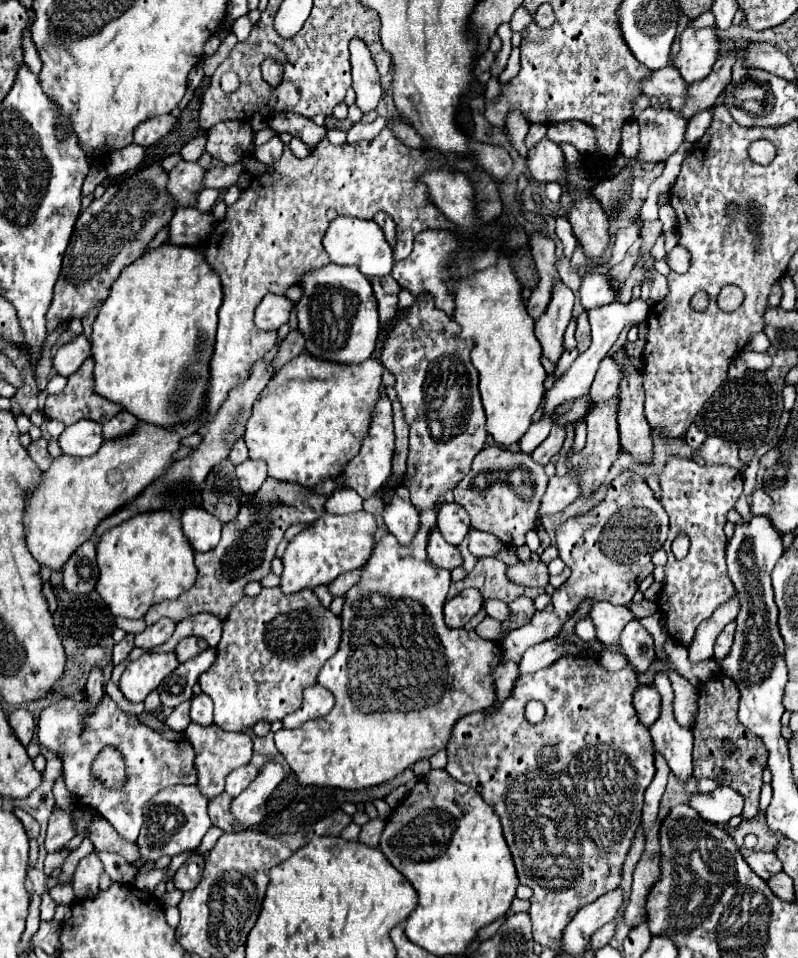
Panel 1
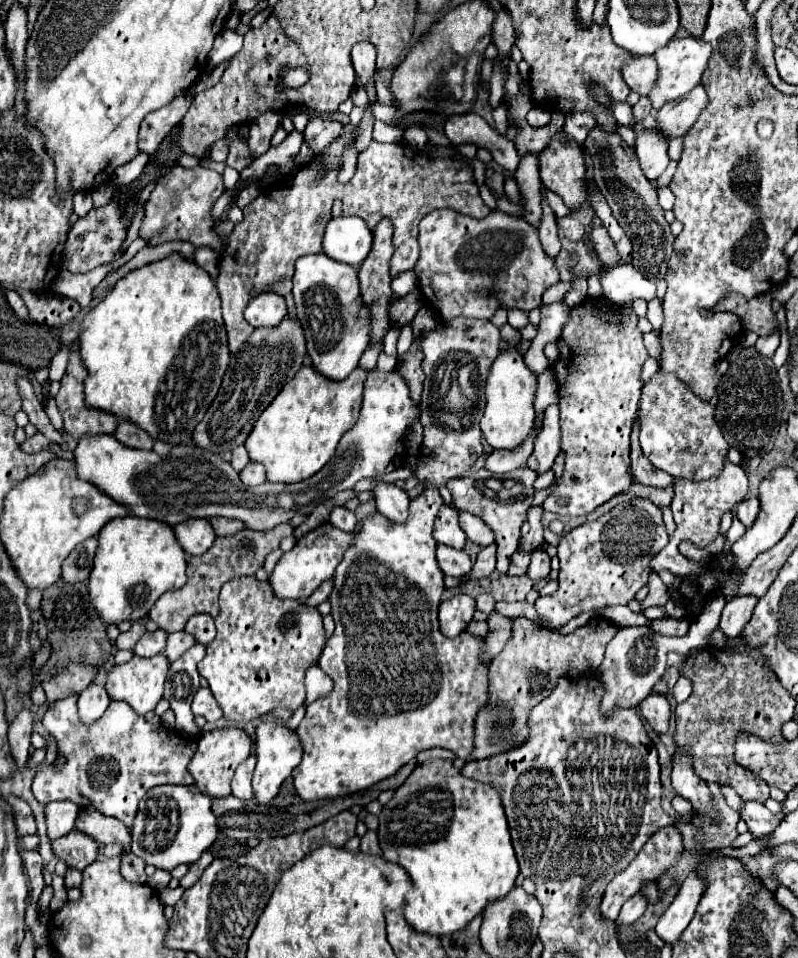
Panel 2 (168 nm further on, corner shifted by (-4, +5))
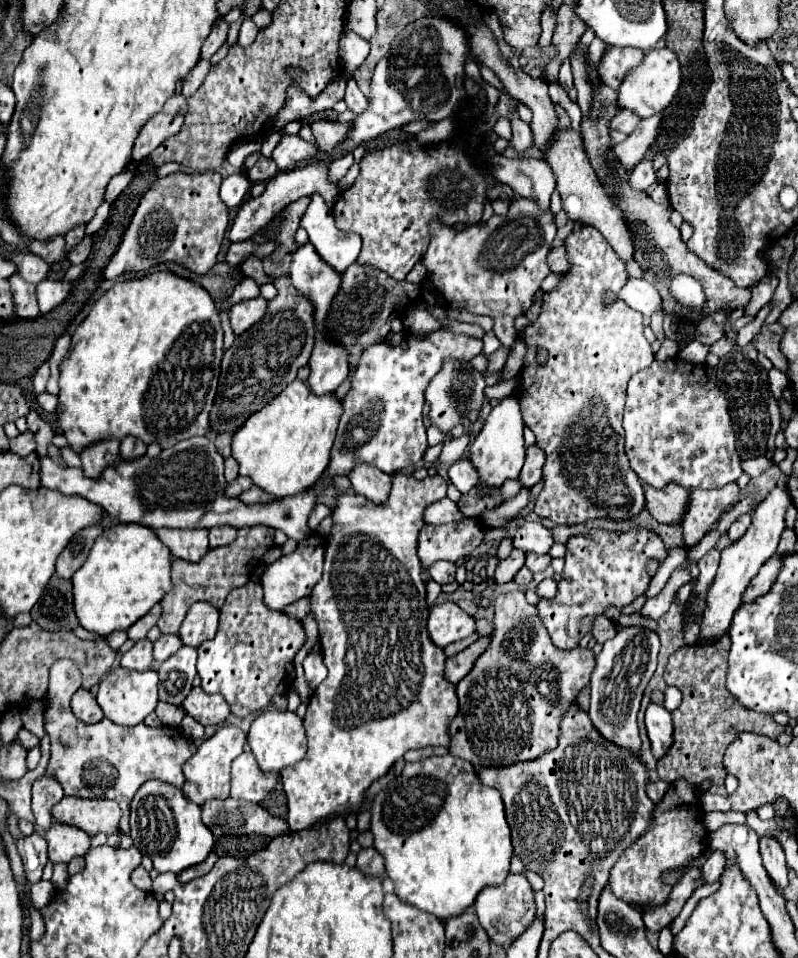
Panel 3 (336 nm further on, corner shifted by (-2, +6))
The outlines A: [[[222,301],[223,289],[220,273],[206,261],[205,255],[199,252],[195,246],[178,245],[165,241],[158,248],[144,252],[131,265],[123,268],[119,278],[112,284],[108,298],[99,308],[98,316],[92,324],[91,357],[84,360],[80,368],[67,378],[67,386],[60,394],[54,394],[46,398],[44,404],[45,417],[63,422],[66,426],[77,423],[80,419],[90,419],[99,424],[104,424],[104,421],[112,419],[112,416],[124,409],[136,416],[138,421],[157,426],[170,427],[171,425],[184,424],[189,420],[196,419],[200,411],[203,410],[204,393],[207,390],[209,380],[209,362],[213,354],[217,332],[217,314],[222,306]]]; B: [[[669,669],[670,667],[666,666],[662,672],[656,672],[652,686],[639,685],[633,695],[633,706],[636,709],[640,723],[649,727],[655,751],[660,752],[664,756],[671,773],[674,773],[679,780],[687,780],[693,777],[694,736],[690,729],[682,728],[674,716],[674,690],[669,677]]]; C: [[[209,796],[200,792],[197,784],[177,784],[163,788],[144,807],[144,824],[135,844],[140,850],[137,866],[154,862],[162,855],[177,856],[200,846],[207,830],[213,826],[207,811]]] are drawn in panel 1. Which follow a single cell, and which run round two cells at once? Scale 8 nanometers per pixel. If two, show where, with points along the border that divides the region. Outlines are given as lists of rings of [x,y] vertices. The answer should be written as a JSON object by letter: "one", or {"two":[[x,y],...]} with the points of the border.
{"A":{"two":[[91,356],[93,389],[101,396],[116,401],[122,409]]},"B":{"two":[[653,685],[660,696],[660,710],[659,716],[648,726]]},"C":"one"}

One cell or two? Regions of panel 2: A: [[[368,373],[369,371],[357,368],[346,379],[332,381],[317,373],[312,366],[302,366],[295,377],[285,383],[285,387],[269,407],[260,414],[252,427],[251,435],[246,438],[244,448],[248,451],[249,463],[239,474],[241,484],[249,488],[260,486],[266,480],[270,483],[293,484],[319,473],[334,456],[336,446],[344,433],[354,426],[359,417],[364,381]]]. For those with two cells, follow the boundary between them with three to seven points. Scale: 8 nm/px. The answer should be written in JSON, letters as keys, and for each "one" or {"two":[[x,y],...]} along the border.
{"A":{"two":[[249,462],[258,462],[264,468],[267,479]]}}

